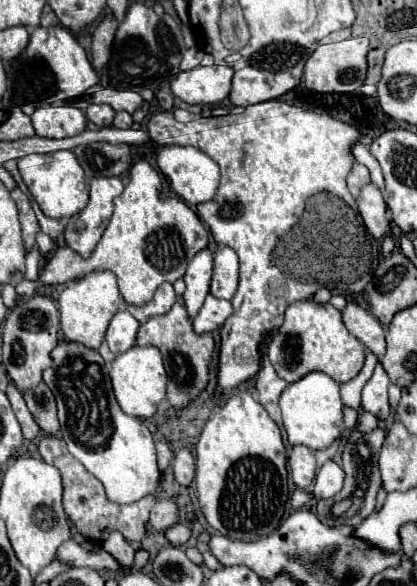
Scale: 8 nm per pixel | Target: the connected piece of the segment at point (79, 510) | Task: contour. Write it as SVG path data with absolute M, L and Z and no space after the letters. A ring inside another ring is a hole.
M43 434L39 440L39 454L45 462L53 464L63 478L63 508L65 514L69 516L69 520L75 524L77 532L85 538L85 540L105 540L109 536L109 532L117 530L123 534L125 540L129 542L139 542L147 538L147 524L149 524L149 512L153 508L153 504L157 502L157 496L145 496L133 504L113 504L107 500L105 496L105 488L103 484L85 470L85 466L71 456L71 452L67 450L67 444L61 436L51 436L51 434Z

